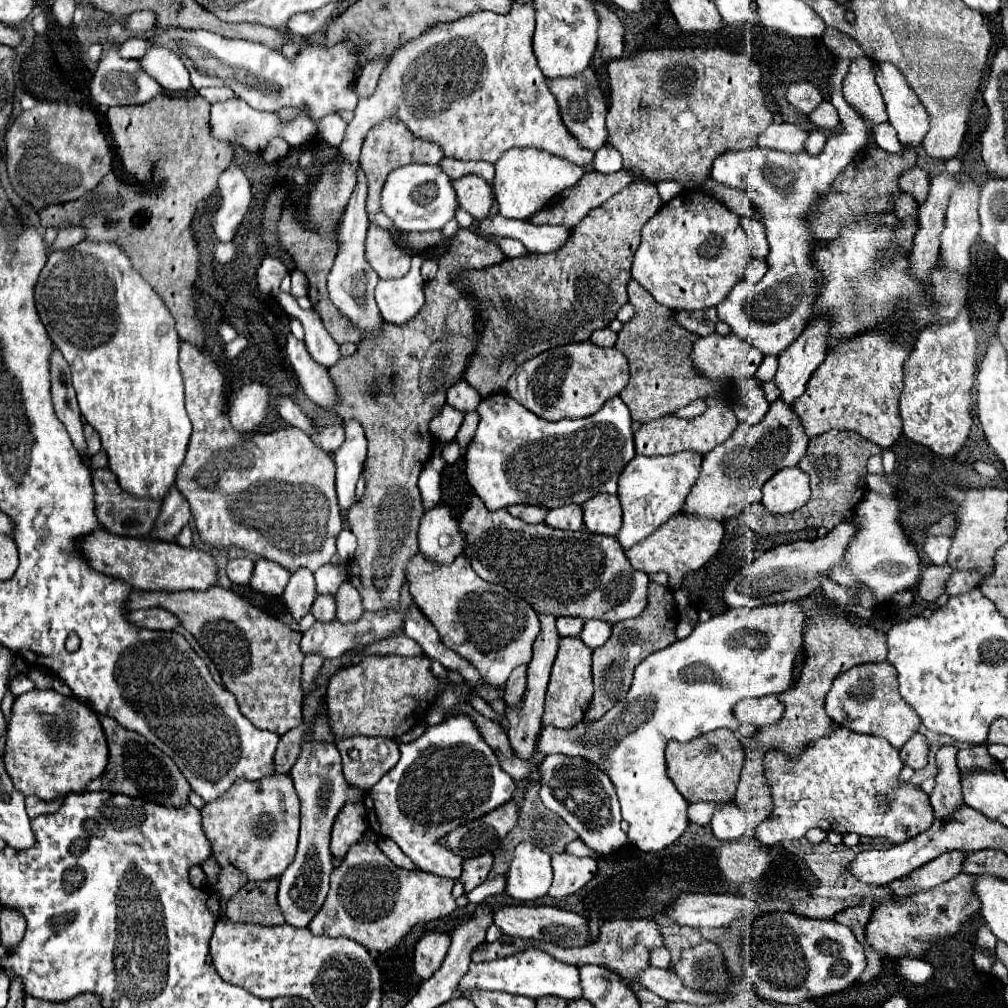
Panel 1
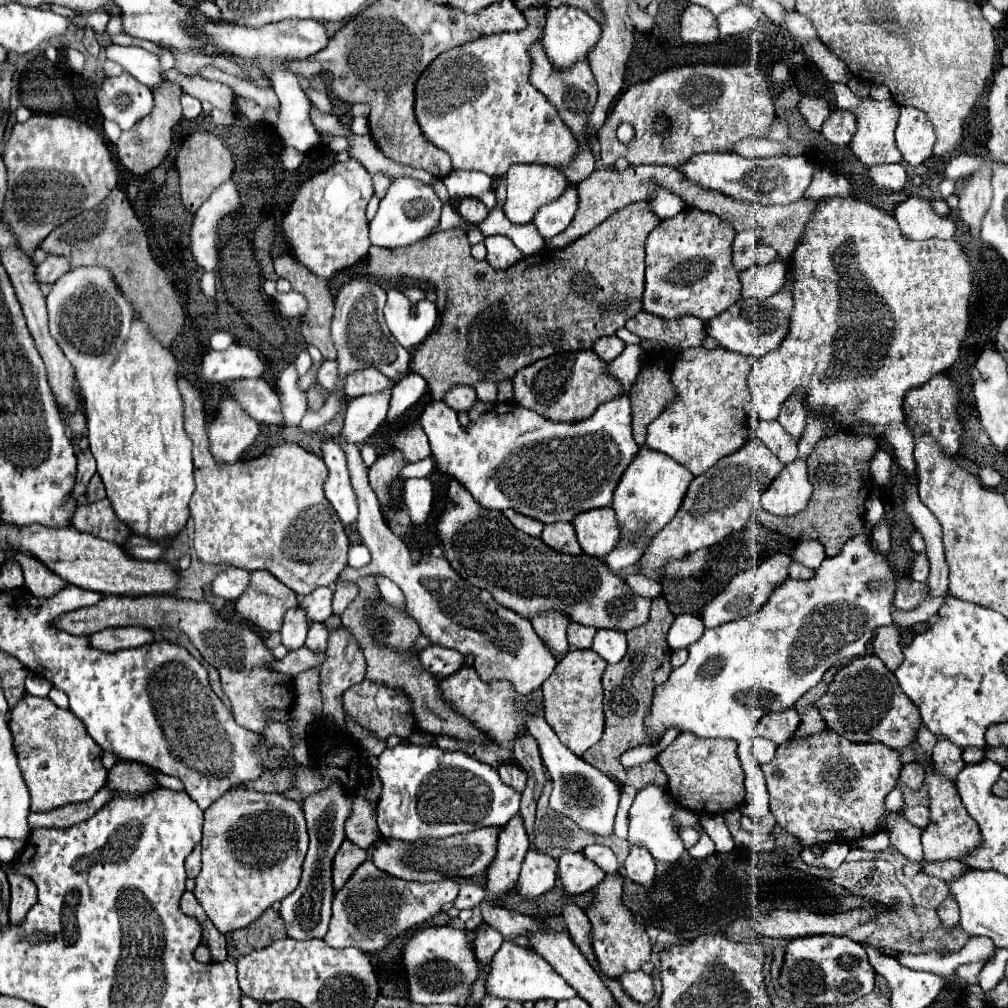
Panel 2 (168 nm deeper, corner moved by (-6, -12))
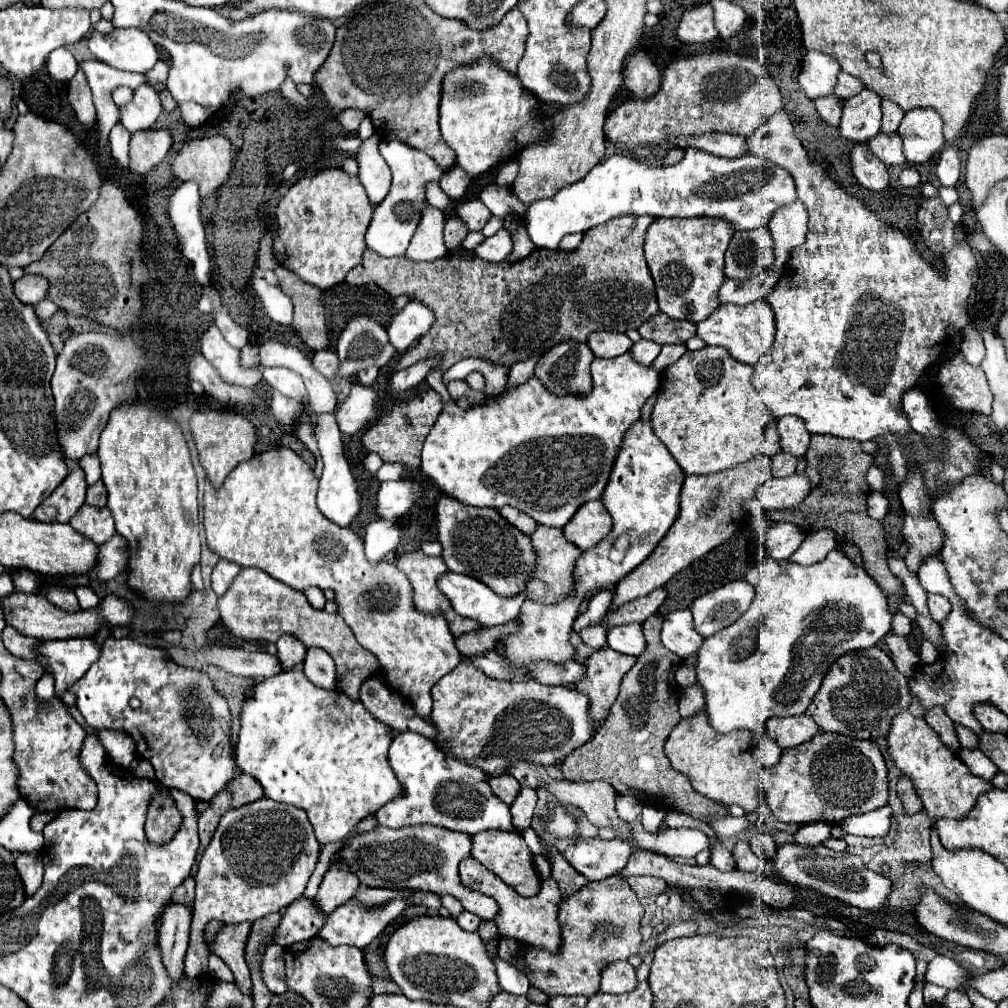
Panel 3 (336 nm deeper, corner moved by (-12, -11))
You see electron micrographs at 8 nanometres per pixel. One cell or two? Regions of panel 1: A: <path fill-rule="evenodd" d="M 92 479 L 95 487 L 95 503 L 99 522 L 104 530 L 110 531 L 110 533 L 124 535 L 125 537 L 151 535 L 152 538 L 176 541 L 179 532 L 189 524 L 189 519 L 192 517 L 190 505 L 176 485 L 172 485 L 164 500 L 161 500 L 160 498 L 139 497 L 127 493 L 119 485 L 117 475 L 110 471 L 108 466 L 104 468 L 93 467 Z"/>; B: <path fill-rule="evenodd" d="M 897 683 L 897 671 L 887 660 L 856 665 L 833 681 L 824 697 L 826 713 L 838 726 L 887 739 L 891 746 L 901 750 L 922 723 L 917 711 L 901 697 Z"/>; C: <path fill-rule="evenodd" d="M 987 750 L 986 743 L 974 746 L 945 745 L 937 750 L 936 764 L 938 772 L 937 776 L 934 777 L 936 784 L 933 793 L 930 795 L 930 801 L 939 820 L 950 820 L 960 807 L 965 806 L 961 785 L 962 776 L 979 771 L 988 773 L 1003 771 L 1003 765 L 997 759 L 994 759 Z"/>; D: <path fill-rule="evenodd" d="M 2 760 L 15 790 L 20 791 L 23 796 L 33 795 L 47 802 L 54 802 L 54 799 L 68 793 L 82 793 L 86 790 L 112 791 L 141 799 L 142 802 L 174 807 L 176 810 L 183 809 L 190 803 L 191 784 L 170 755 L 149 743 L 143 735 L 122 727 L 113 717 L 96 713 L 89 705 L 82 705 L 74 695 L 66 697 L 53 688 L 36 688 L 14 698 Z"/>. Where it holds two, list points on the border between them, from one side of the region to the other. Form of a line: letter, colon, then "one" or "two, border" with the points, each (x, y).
A: two, border (163, 500), (157, 517), (151, 534)
B: one
C: two, border (959, 746), (955, 753), (955, 762), (961, 776)
D: two, border (96, 713), (95, 716), (102, 727), (108, 746), (108, 762), (102, 773), (86, 789)

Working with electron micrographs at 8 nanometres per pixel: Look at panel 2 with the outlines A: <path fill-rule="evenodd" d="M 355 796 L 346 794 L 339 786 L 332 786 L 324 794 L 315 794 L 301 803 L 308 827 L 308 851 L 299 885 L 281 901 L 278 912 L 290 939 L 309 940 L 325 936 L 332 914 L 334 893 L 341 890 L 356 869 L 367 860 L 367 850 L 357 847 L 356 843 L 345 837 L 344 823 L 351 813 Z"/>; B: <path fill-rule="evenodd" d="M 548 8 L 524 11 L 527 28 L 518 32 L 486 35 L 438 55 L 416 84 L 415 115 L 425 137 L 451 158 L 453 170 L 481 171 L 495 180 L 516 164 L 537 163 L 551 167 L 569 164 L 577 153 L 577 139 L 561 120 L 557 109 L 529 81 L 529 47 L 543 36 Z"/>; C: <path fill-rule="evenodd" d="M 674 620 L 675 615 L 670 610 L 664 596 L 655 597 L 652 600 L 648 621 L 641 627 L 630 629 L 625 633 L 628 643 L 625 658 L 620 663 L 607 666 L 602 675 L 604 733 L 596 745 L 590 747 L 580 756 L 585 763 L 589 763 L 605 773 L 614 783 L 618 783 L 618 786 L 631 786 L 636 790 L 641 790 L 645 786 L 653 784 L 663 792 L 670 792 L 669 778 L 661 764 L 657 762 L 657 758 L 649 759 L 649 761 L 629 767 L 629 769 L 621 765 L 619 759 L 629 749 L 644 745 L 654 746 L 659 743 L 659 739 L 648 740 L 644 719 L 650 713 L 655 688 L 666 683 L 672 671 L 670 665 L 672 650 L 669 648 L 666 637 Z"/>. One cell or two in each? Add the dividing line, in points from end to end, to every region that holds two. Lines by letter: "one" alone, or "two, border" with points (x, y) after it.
A: two, border (346, 838), (342, 841), (332, 859), (331, 885), (334, 892)
B: one
C: one

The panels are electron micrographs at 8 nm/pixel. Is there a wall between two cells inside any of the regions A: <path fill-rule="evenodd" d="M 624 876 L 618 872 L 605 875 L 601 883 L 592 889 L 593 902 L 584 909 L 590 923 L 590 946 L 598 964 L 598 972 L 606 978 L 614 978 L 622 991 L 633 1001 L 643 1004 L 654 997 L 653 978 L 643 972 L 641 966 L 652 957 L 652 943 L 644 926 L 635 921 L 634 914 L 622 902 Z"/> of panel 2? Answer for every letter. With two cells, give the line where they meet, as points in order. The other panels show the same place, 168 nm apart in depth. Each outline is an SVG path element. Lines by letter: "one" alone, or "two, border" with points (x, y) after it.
A: two, border (640, 970), (625, 970), (616, 979)

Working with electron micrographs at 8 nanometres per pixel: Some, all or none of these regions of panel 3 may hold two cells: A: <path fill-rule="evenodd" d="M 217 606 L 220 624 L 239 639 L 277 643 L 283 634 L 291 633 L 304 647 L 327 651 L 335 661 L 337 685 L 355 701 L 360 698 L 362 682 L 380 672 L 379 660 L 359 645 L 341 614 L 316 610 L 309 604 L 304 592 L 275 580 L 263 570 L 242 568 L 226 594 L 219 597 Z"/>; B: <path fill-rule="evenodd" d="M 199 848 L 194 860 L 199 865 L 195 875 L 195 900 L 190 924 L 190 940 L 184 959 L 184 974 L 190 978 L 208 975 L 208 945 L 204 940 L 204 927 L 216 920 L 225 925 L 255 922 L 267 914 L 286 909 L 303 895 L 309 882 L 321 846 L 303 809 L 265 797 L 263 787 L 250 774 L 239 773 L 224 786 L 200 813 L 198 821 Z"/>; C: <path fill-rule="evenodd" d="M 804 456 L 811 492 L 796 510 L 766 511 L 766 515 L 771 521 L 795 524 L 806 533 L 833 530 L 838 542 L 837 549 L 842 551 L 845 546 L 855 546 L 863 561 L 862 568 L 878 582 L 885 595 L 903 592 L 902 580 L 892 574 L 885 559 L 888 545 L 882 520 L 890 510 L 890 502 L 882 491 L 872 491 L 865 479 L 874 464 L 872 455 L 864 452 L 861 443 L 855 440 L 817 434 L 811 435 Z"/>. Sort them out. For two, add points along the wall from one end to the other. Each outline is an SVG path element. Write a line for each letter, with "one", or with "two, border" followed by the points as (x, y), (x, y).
A: one
B: two, border (264, 797), (229, 809), (218, 820), (198, 863)
C: two, border (871, 490), (866, 497), (866, 511), (872, 517), (881, 521)

